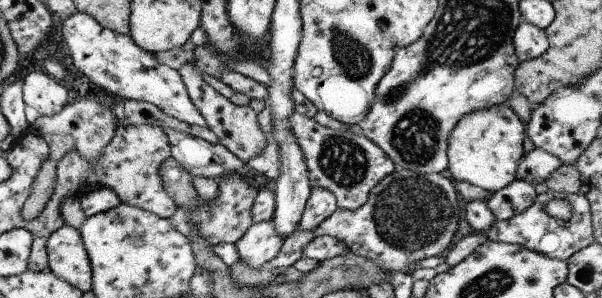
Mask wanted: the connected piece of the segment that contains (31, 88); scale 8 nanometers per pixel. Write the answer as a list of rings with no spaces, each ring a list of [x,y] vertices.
[[[30,72],[23,79],[23,101],[42,116],[58,114],[74,94],[44,72]]]

